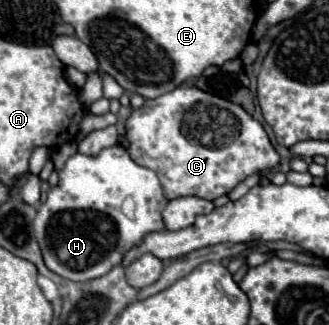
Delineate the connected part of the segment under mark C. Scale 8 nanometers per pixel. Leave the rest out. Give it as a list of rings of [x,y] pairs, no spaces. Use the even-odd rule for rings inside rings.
[[[189,85],[175,87],[173,91],[163,93],[155,99],[145,99],[143,107],[133,109],[125,127],[131,159],[157,173],[167,199],[195,195],[213,201],[221,195],[227,195],[245,177],[257,171],[275,169],[279,163],[279,155],[273,149],[263,125],[255,121],[241,105]]]

